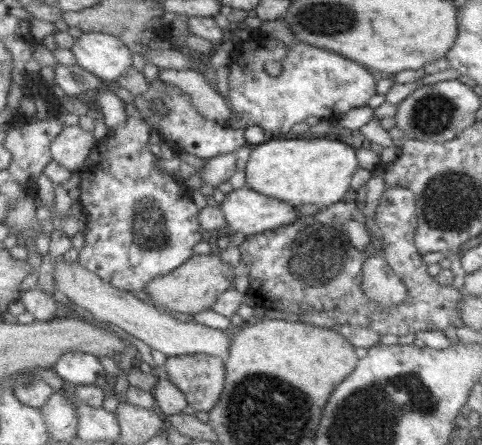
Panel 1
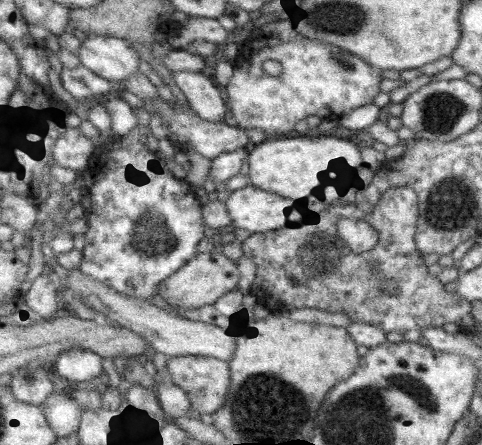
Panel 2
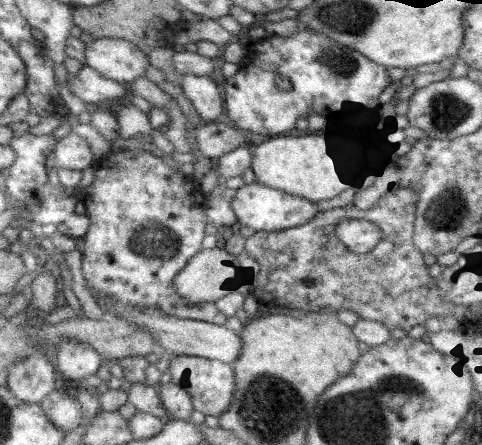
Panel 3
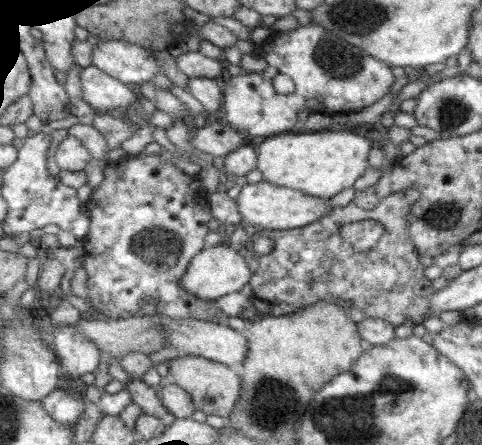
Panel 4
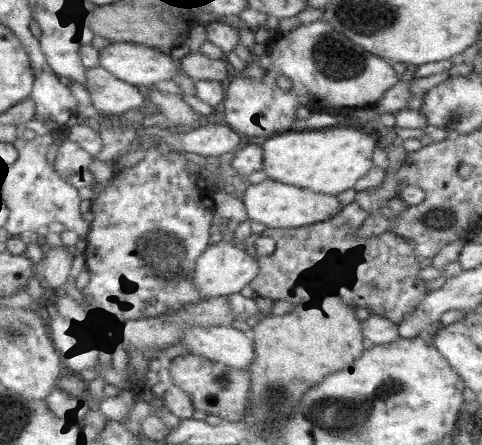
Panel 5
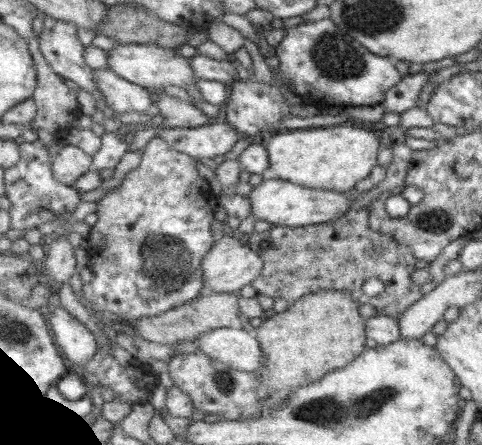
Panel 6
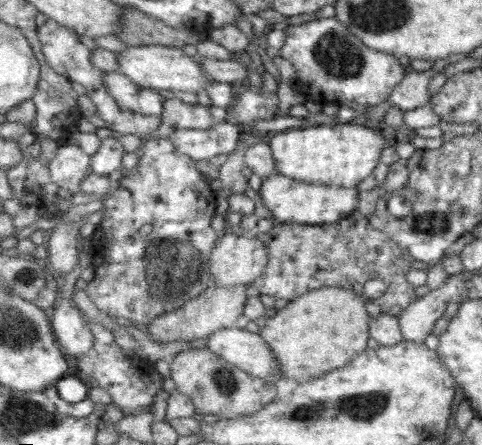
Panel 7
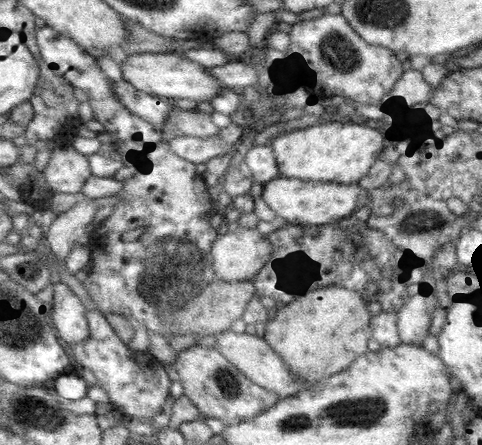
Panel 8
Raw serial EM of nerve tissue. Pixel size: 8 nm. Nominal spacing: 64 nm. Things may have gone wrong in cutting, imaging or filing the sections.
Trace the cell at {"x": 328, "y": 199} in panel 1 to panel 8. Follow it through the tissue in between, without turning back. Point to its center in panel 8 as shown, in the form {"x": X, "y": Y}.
{"x": 343, "y": 153}

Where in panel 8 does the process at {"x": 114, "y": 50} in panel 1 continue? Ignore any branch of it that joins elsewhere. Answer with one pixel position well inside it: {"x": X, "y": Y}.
{"x": 166, "y": 76}

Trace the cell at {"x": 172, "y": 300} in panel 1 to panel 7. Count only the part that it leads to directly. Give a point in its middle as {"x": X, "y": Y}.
{"x": 238, "y": 260}

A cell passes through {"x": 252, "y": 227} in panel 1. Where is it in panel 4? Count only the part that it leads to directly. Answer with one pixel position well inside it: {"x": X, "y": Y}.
{"x": 268, "y": 206}

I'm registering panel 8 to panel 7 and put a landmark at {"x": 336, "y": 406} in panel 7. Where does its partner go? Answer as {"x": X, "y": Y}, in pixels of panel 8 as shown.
{"x": 335, "y": 412}

